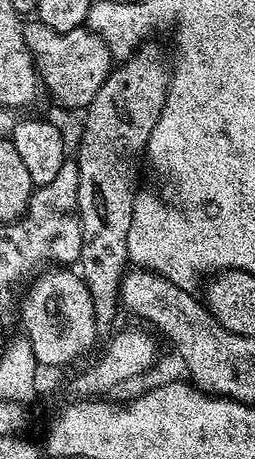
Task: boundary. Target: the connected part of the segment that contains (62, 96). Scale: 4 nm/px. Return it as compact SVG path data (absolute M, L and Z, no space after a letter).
M38 19L28 20L23 26L23 34L46 92L48 89L67 109L86 110L113 68L113 54L103 38L86 27L58 33Z

